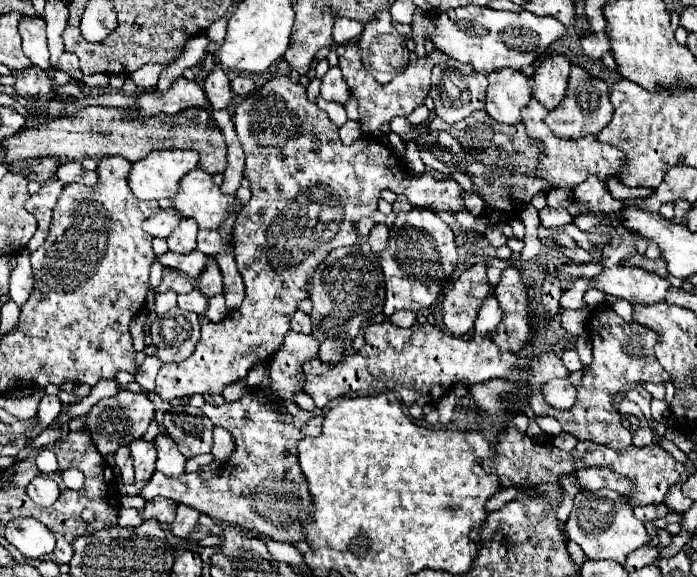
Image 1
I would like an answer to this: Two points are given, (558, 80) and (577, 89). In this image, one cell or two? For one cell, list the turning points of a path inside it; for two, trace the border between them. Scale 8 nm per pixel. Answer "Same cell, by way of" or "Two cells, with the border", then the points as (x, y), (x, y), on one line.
Two cells, with the border (549, 111), (554, 111), (556, 108), (561, 107), (562, 102), (566, 99), (566, 92), (568, 89), (572, 65)

